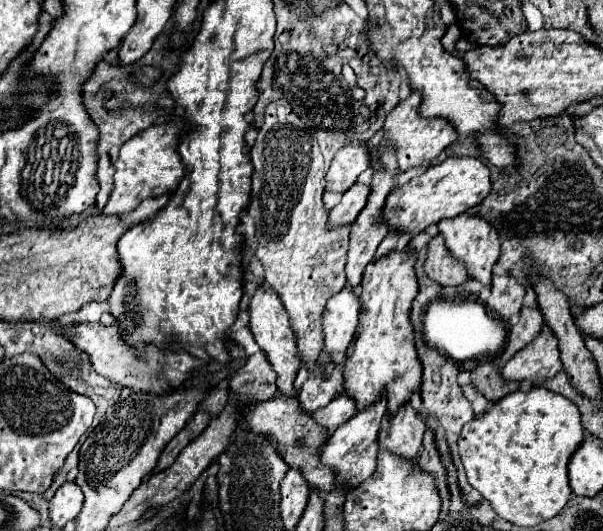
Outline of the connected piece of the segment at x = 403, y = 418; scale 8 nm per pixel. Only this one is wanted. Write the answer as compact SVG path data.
M404 403L382 427L378 443L380 449L390 449L392 453L418 461L418 451L422 445L422 435L426 431L424 417L418 415L410 403Z

